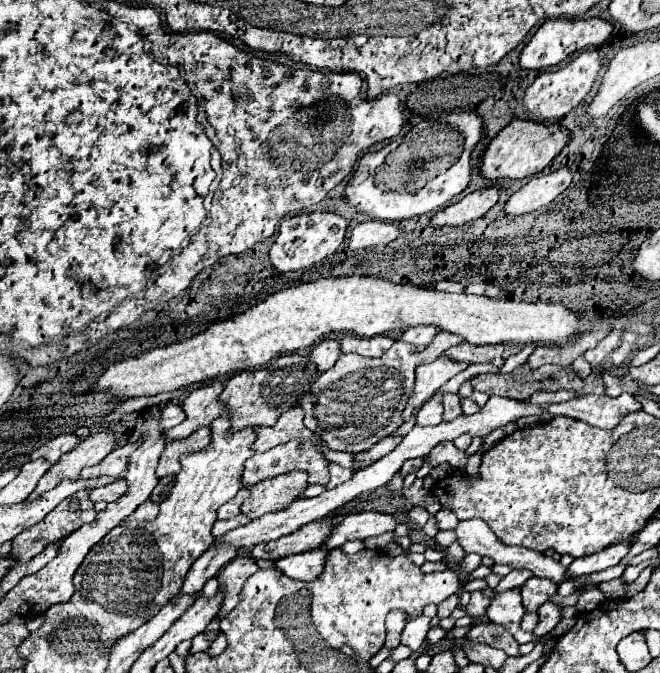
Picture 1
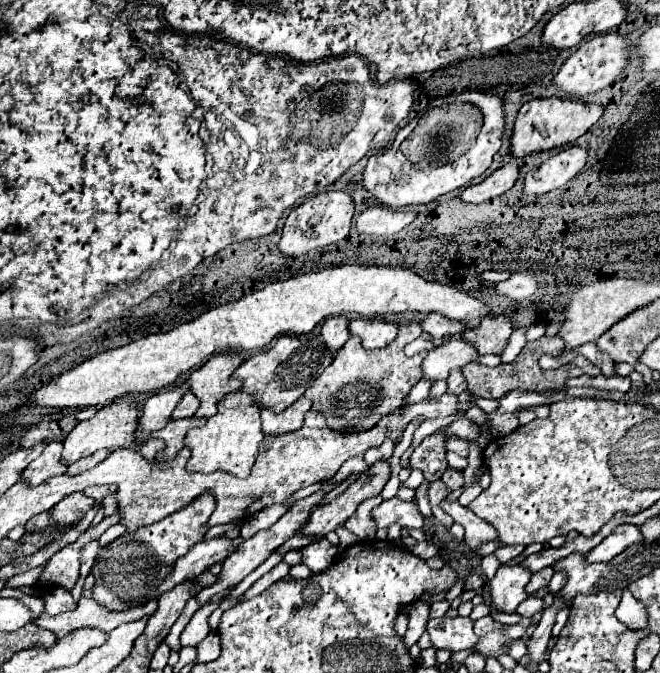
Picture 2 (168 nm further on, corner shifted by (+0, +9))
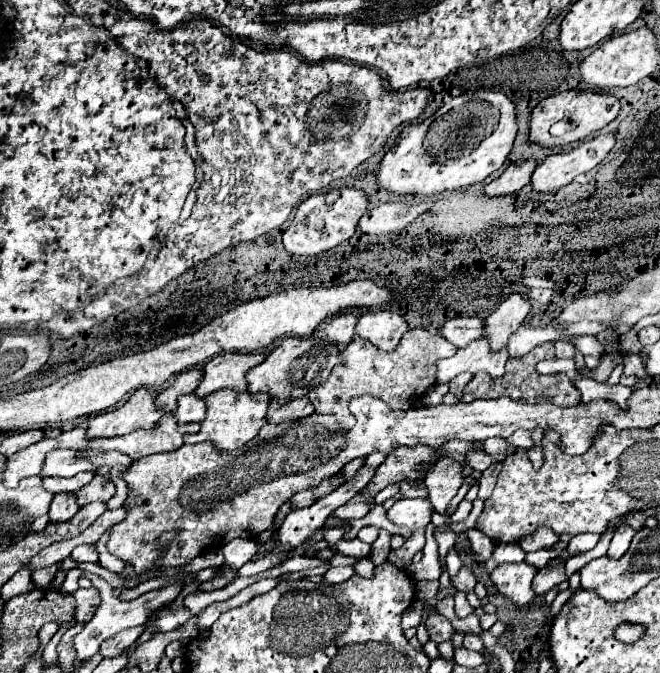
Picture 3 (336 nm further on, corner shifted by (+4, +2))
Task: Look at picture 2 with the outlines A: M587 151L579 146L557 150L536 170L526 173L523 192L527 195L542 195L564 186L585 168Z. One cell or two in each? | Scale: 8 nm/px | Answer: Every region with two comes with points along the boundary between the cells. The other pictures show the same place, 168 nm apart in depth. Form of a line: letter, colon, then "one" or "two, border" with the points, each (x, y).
A: one

